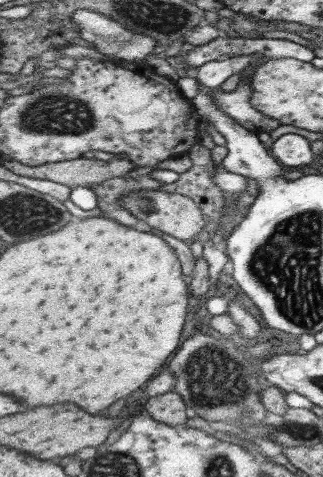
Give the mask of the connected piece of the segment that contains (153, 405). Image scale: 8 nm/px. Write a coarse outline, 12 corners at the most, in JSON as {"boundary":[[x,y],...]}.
{"boundary":[[176,391],[143,398],[143,411],[156,421],[183,427],[184,398]]}

